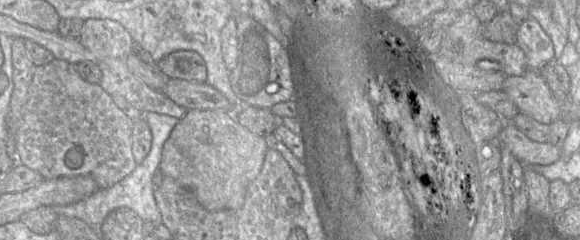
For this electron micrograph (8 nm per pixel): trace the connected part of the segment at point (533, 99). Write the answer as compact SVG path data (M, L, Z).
M533 69L518 76L507 76L502 90L516 104L519 112L536 121L551 124L563 115L563 102L557 99L546 81Z

